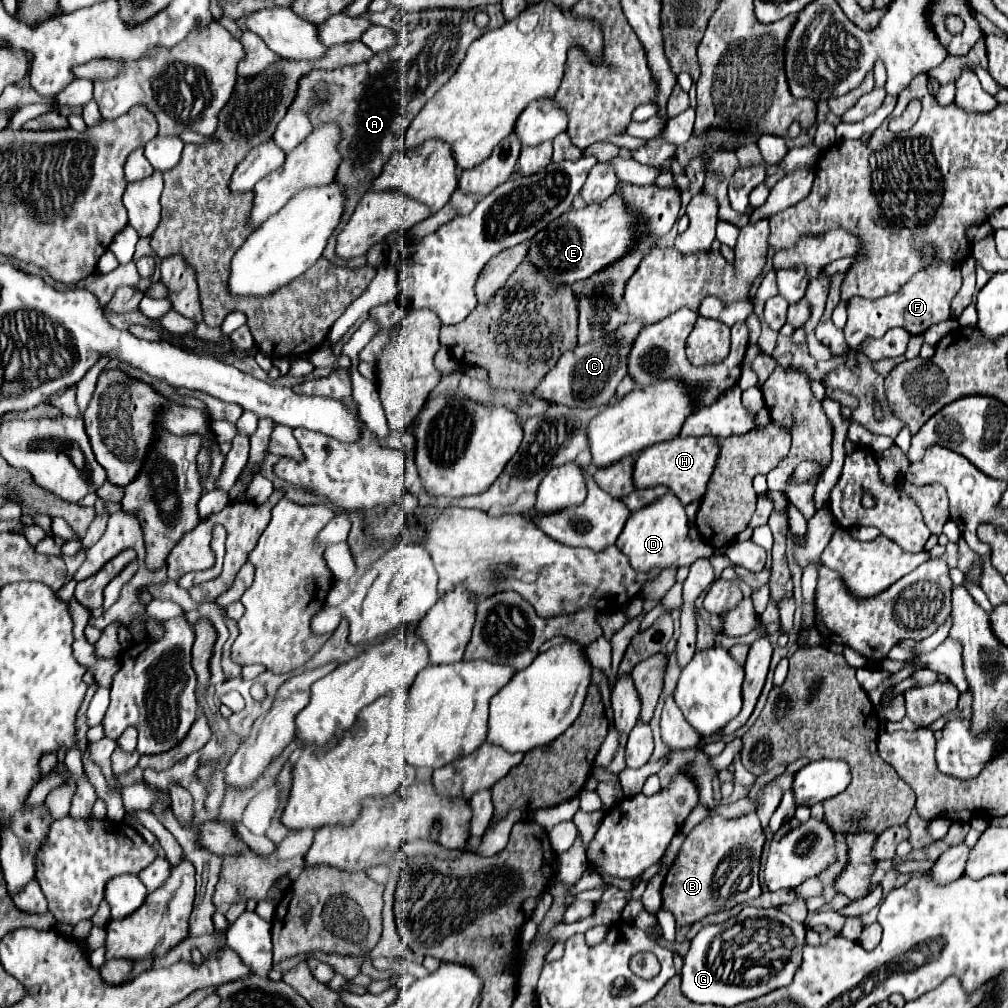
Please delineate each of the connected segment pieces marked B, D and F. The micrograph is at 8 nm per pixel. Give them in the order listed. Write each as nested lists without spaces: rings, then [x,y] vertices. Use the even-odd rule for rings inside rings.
[[[709,814],[703,822],[699,822],[685,838],[683,848],[669,868],[661,890],[661,908],[675,916],[677,928],[691,926],[707,914],[757,898],[761,894],[759,862],[763,842],[763,828],[755,814],[735,820]]]
[[[673,492],[665,494],[657,502],[645,506],[639,512],[633,512],[623,528],[623,534],[617,538],[617,548],[629,558],[631,568],[637,572],[649,574],[651,570],[665,570],[675,566],[689,566],[701,556],[711,556],[713,548],[705,542],[693,542],[687,536],[687,514],[681,502]]]
[[[941,264],[941,266],[927,266],[925,270],[919,270],[895,294],[877,300],[849,298],[847,300],[849,320],[845,326],[847,346],[859,348],[865,336],[883,338],[885,332],[895,326],[909,330],[909,334],[923,334],[931,324],[943,322],[945,318],[951,316],[951,300],[955,298],[959,288],[961,288],[961,270],[953,264]]]

